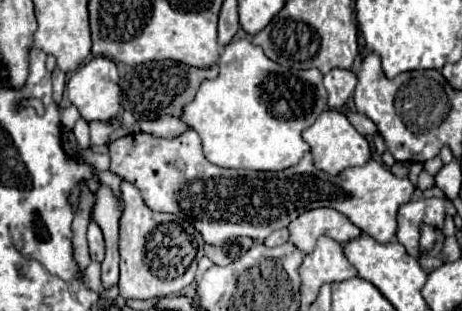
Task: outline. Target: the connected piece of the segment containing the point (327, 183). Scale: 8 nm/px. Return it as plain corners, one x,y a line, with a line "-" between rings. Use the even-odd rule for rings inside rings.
193,129
173,139
147,133
125,135
109,143
109,157
111,171
133,183
149,209
191,219
193,227
209,245
223,245
237,237
263,241
275,229
287,227
295,217
317,207
331,207
347,215
353,225
375,241
389,243
397,235
397,211
415,191
409,179
395,177
377,161
345,169
335,177
319,171
311,153
307,153
299,165
277,173
223,169
207,161
201,137

